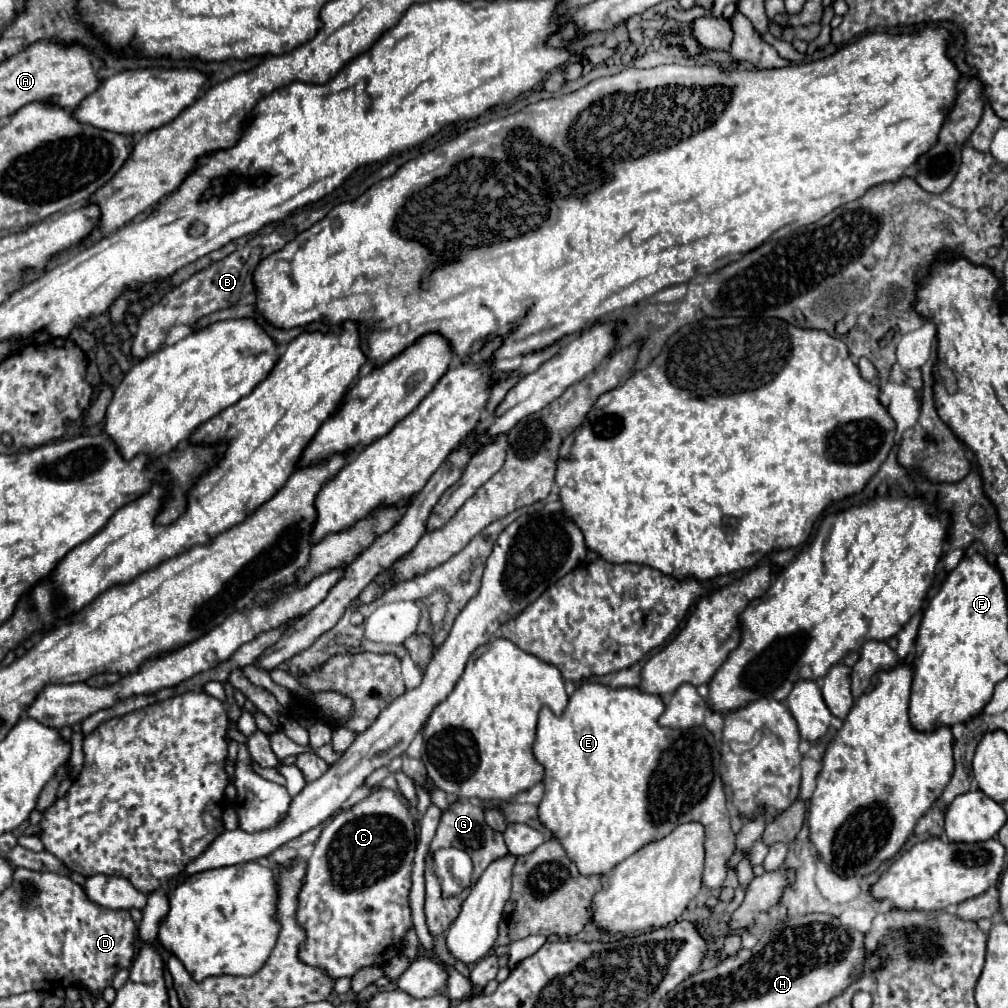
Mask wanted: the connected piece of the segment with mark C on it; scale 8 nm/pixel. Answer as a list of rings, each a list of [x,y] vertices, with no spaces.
[[[372,790],[356,806],[336,814],[316,840],[298,892],[296,920],[306,930],[298,960],[320,968],[332,980],[390,962],[412,928],[408,894],[414,850],[414,816],[398,790]]]

